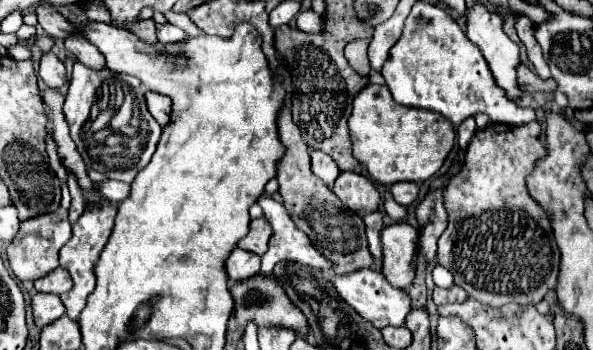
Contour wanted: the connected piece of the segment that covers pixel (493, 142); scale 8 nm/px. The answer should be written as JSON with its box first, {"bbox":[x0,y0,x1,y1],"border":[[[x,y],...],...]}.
{"bbox":[438,121,560,307],"border":[[[530,121],[526,125],[490,123],[476,131],[466,149],[464,169],[444,191],[448,227],[438,239],[438,265],[446,267],[454,275],[454,283],[472,299],[488,307],[504,307],[508,303],[536,305],[558,283],[560,251],[552,231],[552,217],[530,197],[526,189],[526,177],[534,171],[536,163],[546,157],[546,153],[538,121]]]}

